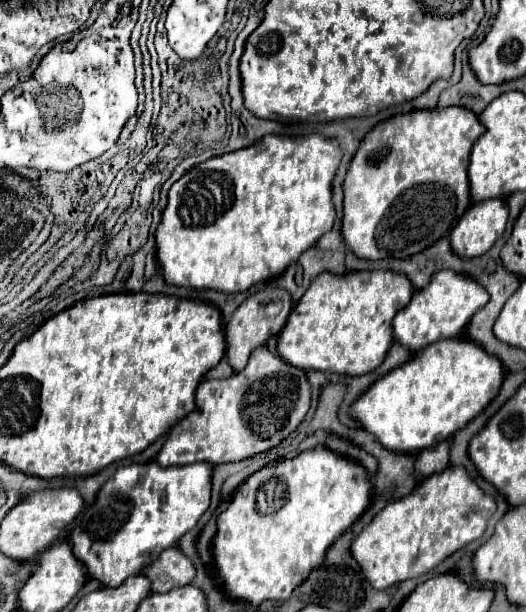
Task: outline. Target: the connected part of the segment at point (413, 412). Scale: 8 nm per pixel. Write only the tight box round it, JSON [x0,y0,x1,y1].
[350,338,504,452]

